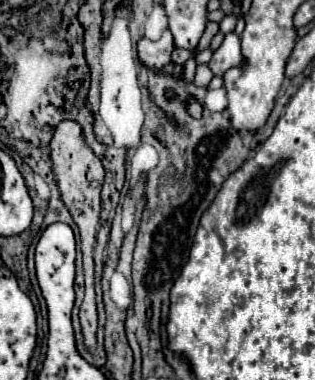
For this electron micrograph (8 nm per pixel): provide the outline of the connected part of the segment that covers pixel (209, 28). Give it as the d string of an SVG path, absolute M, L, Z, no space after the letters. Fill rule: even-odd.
M207 21L207 25L205 25L205 33L203 33L203 37L201 37L201 41L199 41L199 45L195 47L195 51L193 51L193 55L197 55L199 51L203 51L203 49L207 49L209 47L209 43L211 43L211 39L213 39L213 35L219 31L219 25L215 23L215 21Z

